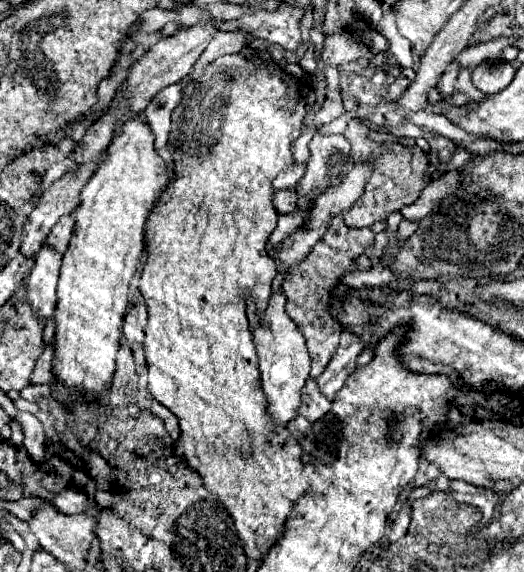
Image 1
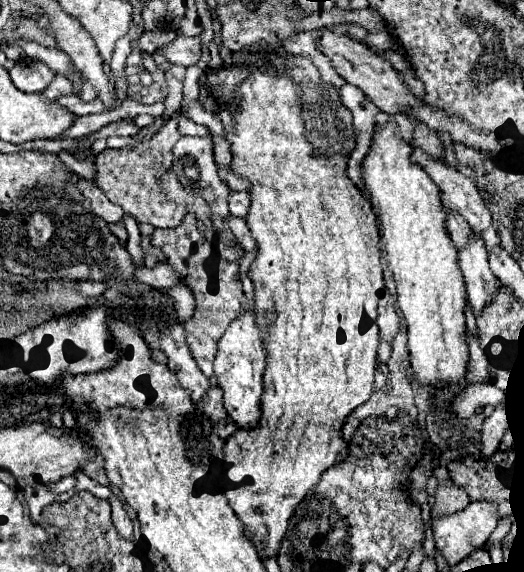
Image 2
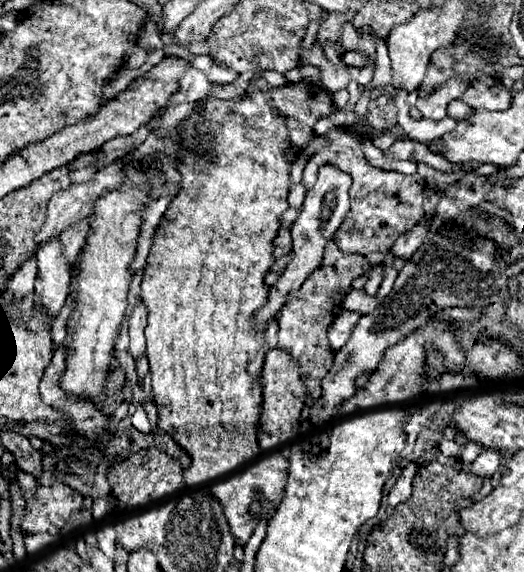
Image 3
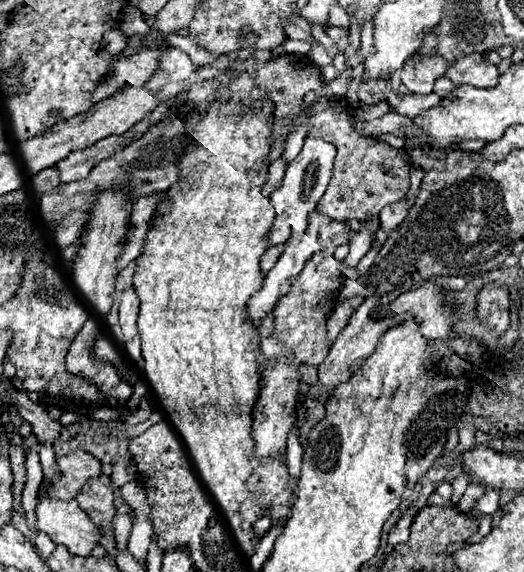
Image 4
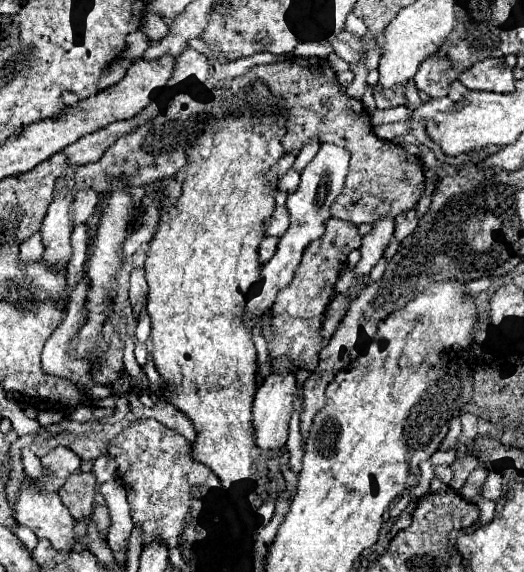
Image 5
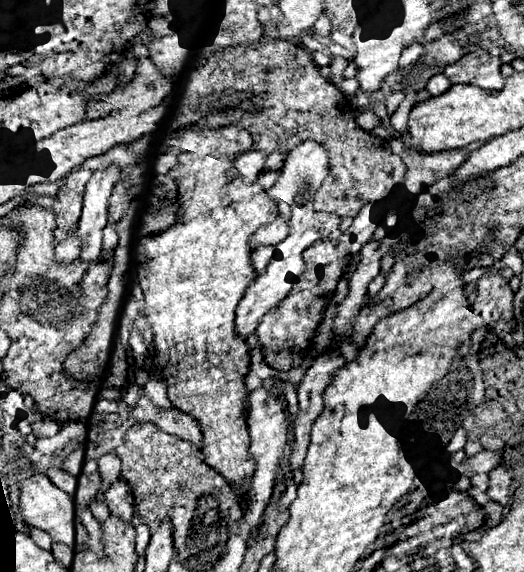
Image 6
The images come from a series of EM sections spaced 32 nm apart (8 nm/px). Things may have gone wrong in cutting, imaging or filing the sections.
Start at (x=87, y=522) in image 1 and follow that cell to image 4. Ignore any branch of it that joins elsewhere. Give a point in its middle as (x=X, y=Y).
(x=66, y=523)

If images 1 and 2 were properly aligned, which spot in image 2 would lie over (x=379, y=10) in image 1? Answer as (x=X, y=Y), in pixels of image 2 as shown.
(x=144, y=10)

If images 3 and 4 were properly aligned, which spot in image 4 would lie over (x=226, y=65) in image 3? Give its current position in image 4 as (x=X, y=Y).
(x=212, y=46)

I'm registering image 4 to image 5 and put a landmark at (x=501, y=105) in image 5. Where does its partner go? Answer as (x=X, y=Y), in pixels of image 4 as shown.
(x=486, y=101)

